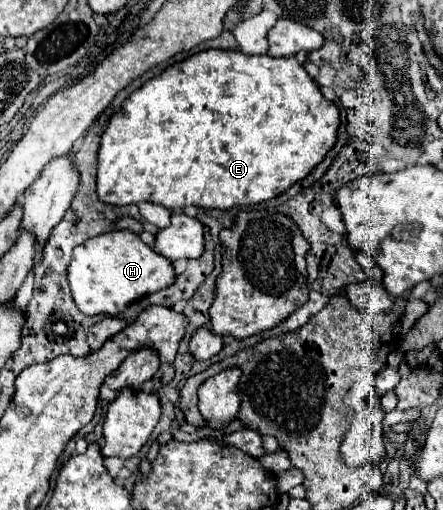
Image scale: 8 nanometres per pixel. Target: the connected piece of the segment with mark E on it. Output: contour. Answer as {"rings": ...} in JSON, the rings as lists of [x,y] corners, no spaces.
{"rings":[[[279,19],[267,37],[269,37],[269,55],[273,55],[273,57],[269,57],[269,55],[245,55],[241,51],[205,49],[205,51],[199,51],[199,53],[167,67],[159,77],[147,81],[141,89],[133,91],[121,103],[119,111],[111,117],[111,121],[101,137],[101,147],[97,153],[97,197],[99,197],[99,201],[111,203],[111,205],[129,205],[129,203],[151,201],[151,203],[159,203],[167,209],[183,209],[187,205],[205,207],[205,209],[231,209],[233,205],[255,205],[255,203],[267,201],[271,197],[277,197],[283,191],[287,191],[293,183],[307,177],[311,173],[311,169],[317,163],[321,163],[325,153],[337,141],[339,109],[333,101],[323,97],[317,83],[307,75],[307,71],[297,63],[297,59],[289,57],[289,55],[295,55],[301,49],[305,49],[305,51],[319,49],[323,45],[323,37],[315,29],[301,25],[293,19]]]}

